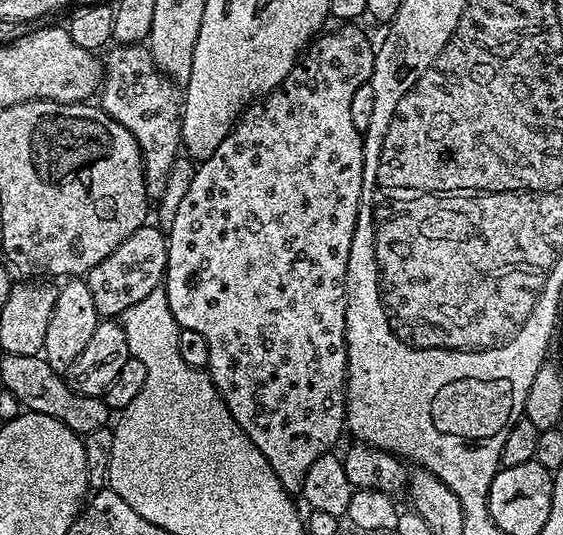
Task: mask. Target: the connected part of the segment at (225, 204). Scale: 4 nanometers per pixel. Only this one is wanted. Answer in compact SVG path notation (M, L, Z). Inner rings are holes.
M357 25L337 26L339 27L335 28L334 31L326 30L324 33L318 34L317 38L305 48L301 58L291 69L291 73L287 73L287 77L283 77L278 90L261 96L256 103L250 103L241 112L229 135L223 141L223 145L219 145L219 149L215 149L215 153L211 153L211 157L200 160L195 177L191 177L191 186L187 189L187 194L183 196L183 201L179 201L179 210L175 212L175 221L171 221L167 225L169 252L167 253L167 265L165 266L163 280L163 290L167 293L167 305L171 305L171 313L177 324L181 326L182 331L195 329L195 333L200 333L207 340L207 349L209 350L207 370L210 377L213 378L215 389L223 397L227 409L235 417L235 421L241 426L243 433L247 433L247 437L251 437L251 441L259 449L259 453L263 453L263 457L267 457L267 461L271 465L271 469L275 469L275 477L279 477L283 489L287 489L290 493L300 492L303 469L315 465L315 461L319 461L319 457L330 454L334 450L333 446L336 445L341 431L343 435L346 430L345 378L349 374L347 373L347 345L345 344L345 278L347 277L347 261L351 253L351 241L355 237L355 225L357 224L357 214L359 213L361 194L363 193L363 169L365 168L365 140L362 131L355 129L355 121L351 121L351 97L359 90L359 85L368 83L373 78L375 43L372 43L359 28L353 27Z

